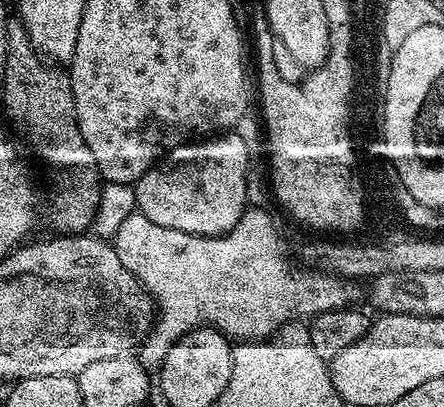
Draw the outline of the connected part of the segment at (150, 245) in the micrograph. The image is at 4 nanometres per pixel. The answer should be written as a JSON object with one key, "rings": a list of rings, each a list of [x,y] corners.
{"rings":[[[248,209],[244,211],[239,224],[232,231],[225,232],[224,235],[194,235],[193,233],[181,233],[181,229],[165,229],[165,225],[157,225],[154,221],[149,221],[149,217],[138,213],[125,217],[125,221],[121,224],[121,229],[117,229],[117,233],[113,237],[115,252],[117,257],[121,257],[121,265],[125,265],[125,269],[129,269],[129,273],[133,273],[133,277],[137,277],[137,281],[146,289],[147,294],[151,296],[157,308],[157,318],[152,323],[151,330],[143,338],[143,342],[137,348],[137,358],[144,367],[148,369],[162,367],[165,361],[165,353],[169,353],[169,349],[173,347],[177,340],[189,334],[190,331],[194,331],[197,327],[213,327],[232,341],[258,341],[271,338],[286,323],[303,321],[308,317],[314,317],[333,309],[349,307],[360,302],[358,300],[359,291],[355,288],[358,286],[354,282],[344,281],[340,276],[332,275],[326,271],[304,269],[302,266],[296,265],[293,259],[293,264],[291,264],[291,259],[287,256],[287,247],[283,244],[283,239],[279,236],[278,229],[271,224],[271,219],[266,213],[267,211],[263,209]]]}

